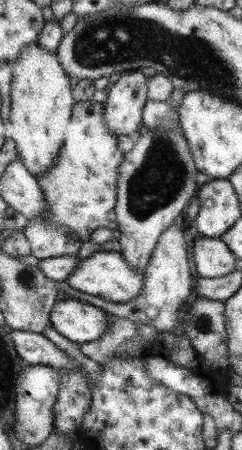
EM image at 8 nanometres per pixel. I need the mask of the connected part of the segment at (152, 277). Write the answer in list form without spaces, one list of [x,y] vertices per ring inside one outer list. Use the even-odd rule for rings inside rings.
[[[181,220],[173,221],[173,225],[165,231],[159,239],[157,247],[151,258],[146,271],[145,287],[139,293],[139,297],[131,299],[125,303],[115,303],[103,298],[97,298],[91,294],[81,294],[79,290],[72,292],[76,299],[91,305],[99,306],[107,313],[130,319],[145,325],[155,325],[157,331],[167,331],[177,334],[179,332],[179,309],[184,309],[189,303],[189,297],[193,293],[193,271],[191,271],[191,261],[189,261],[189,251],[191,247],[186,241],[184,225]]]

